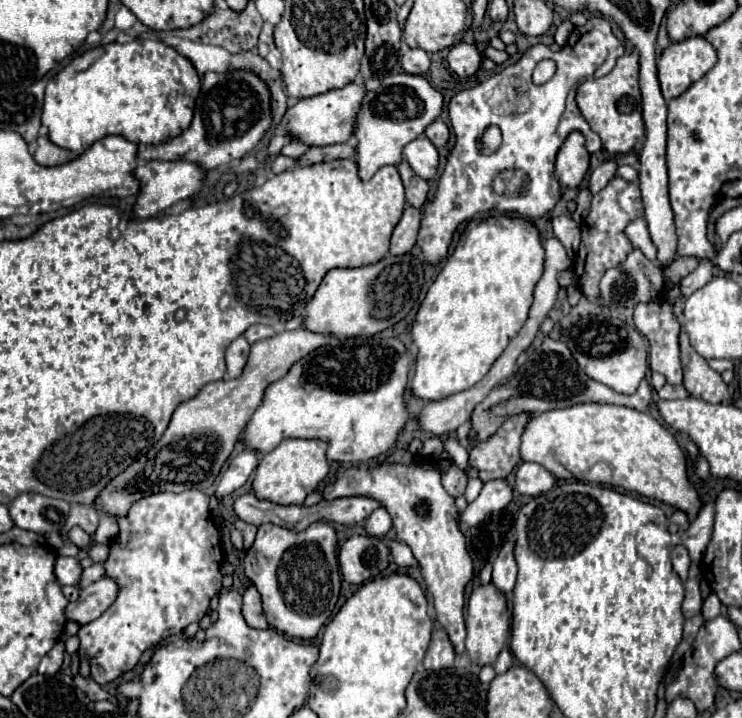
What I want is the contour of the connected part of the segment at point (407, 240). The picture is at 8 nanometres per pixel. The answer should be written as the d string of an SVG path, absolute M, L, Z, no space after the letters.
M406 205L406 209L392 233L390 255L404 255L414 247L416 235L420 229L420 219L422 219L422 211L412 205Z

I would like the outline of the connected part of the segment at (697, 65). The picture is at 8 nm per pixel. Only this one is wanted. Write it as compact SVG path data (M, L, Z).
M704 37L672 43L658 57L658 81L666 101L678 97L716 63L716 51Z

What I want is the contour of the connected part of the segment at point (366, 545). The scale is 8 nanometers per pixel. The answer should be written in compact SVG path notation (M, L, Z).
M352 535L340 545L338 563L344 579L354 585L380 575L388 567L388 545L384 539Z

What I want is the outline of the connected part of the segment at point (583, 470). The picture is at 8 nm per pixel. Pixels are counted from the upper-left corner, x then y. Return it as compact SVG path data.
M584 403L534 415L524 429L520 455L524 461L544 465L560 479L572 475L584 483L622 487L624 491L662 501L684 511L690 523L702 509L696 485L686 471L686 455L674 435L650 413L630 407Z

